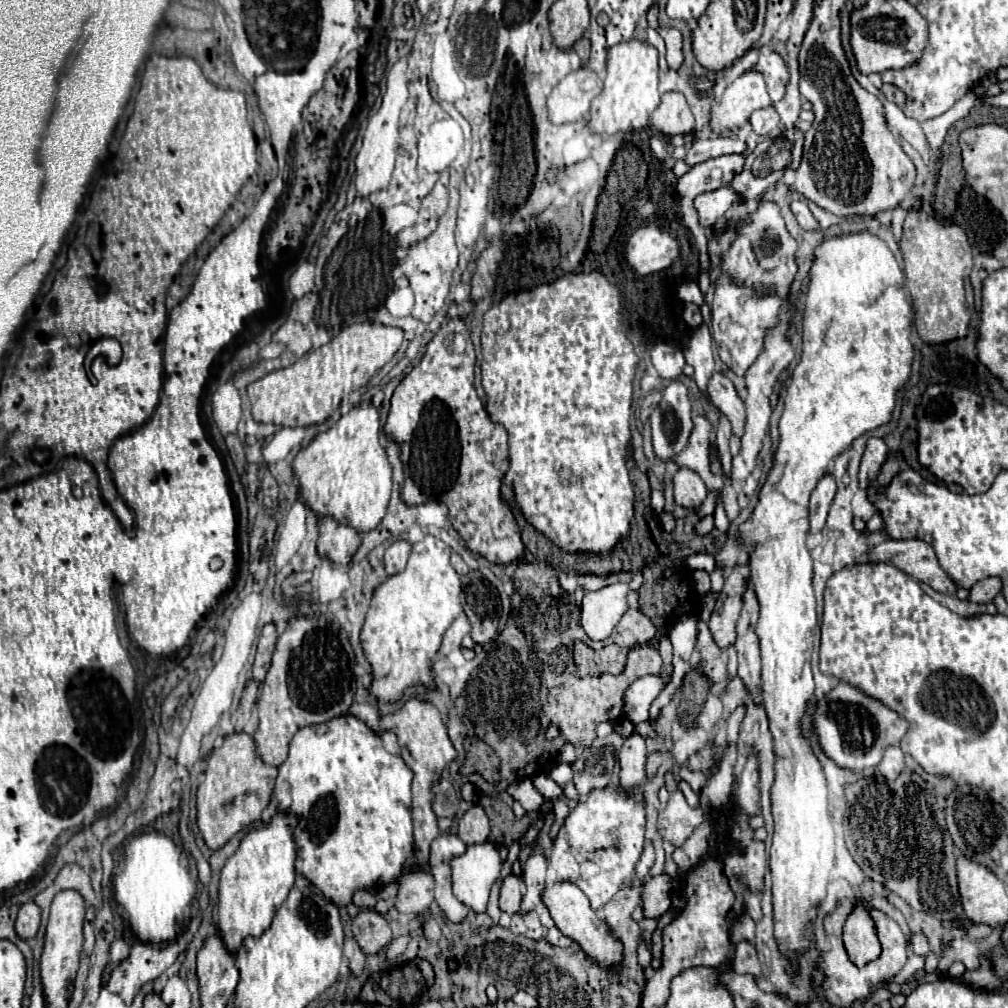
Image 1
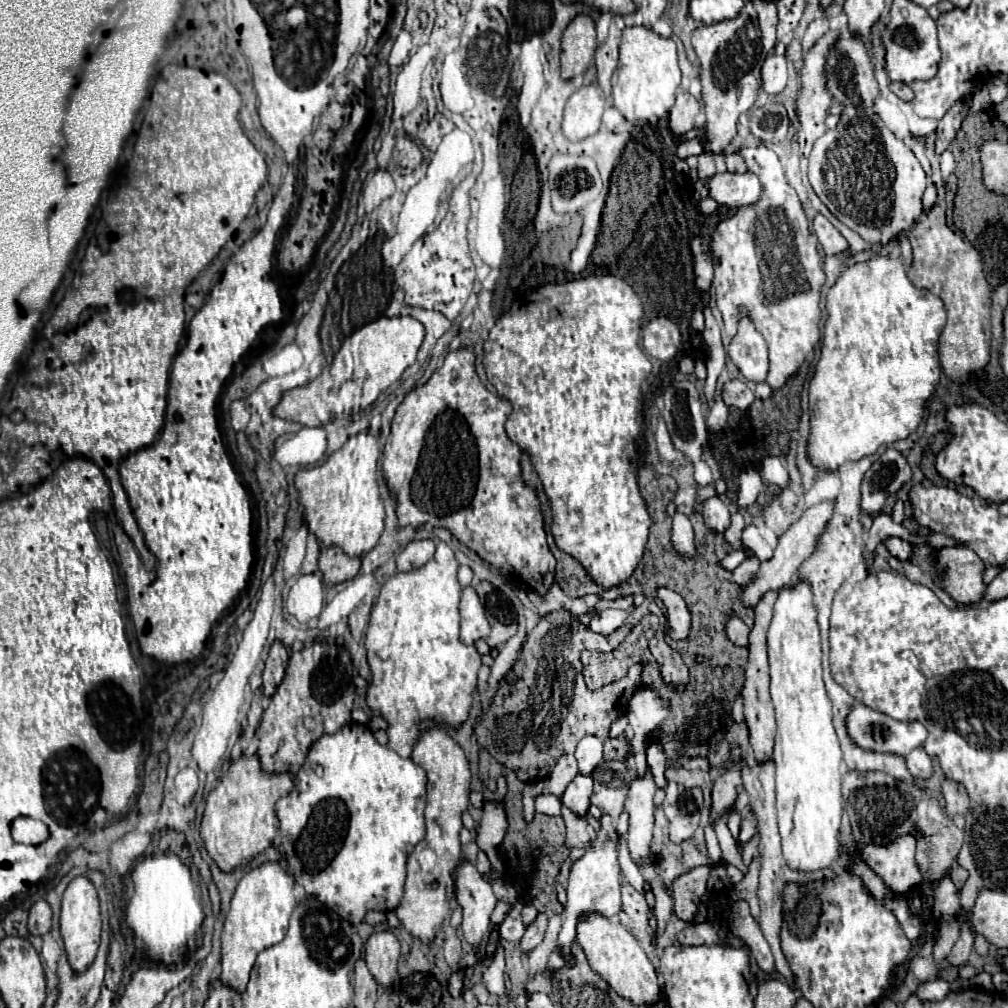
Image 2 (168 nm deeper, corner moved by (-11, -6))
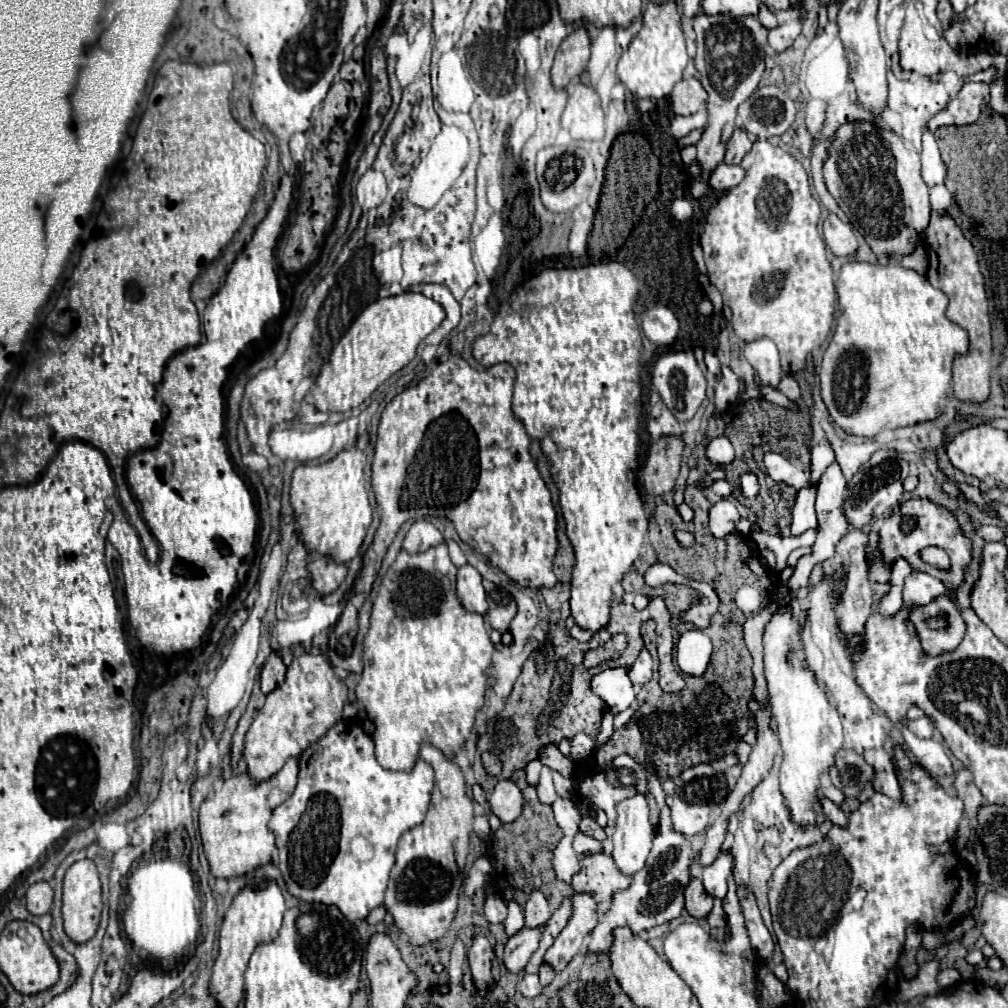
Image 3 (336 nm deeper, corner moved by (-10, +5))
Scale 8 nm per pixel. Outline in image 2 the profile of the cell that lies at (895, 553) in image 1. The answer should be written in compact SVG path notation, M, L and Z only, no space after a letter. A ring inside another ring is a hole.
M963 545L945 547L937 555L939 573L943 575L943 589L959 603L973 605L985 597L987 585L983 581L985 563L979 555Z

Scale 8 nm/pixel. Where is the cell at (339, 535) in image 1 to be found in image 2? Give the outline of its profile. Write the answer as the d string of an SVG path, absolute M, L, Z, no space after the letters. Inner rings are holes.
M325 547L319 555L319 569L327 585L337 585L353 579L359 573L361 559L347 557L339 547Z

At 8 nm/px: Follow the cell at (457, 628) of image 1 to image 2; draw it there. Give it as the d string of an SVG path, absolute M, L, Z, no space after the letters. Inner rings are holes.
M471 585L463 587L461 603L459 603L459 615L461 615L461 641L471 645L477 639L485 639L491 631L489 621L485 617L483 605Z

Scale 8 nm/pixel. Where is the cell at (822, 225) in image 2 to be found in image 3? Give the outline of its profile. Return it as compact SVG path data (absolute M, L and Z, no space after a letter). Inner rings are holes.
M828 214L822 224L826 246L832 250L834 256L848 256L854 254L858 248L858 240L848 224L844 224L836 214Z

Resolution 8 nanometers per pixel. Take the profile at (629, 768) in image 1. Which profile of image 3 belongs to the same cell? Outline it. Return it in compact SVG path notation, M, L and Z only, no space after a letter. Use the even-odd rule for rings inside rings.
M638 792L618 804L616 830L612 836L612 858L624 874L632 876L644 868L646 856L652 848L652 830L650 808L644 794Z

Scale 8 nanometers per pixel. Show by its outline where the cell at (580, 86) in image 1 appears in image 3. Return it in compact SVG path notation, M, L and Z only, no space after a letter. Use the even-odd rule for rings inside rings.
M574 84L562 114L562 128L576 140L600 140L604 136L604 110L592 86Z

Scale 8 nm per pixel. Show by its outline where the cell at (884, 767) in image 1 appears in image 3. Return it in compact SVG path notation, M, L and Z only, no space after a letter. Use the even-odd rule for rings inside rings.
M902 728L902 734L904 734L904 740L906 740L906 746L916 756L918 764L922 768L926 768L932 776L954 774L952 772L952 762L946 756L946 752L944 752L940 742L936 742L932 738L930 740L922 740L922 738L914 736L908 728Z

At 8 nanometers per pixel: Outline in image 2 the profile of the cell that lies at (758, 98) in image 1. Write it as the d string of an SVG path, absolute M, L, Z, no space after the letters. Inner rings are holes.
M771 53L763 63L761 75L763 75L763 89L769 95L781 93L785 89L785 83L787 83L787 61L785 61L785 55Z

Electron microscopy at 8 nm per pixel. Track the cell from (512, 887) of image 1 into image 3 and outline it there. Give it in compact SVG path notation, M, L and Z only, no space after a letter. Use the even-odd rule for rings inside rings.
M532 892L528 902L524 904L524 918L526 918L526 926L536 928L540 924L546 924L550 918L550 908L546 898L542 896L542 892Z

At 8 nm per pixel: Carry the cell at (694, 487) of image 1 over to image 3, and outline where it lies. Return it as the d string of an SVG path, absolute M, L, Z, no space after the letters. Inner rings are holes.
M722 498L720 502L714 502L710 508L710 532L714 538L722 538L734 532L736 522L740 520L740 514L736 510L734 498Z

